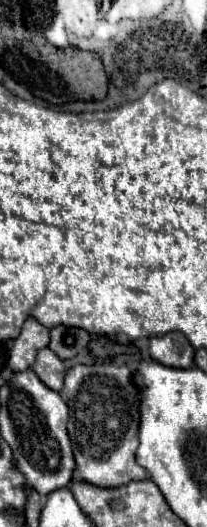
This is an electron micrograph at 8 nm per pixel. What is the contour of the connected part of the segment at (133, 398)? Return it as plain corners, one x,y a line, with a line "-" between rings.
94,363
94,365
74,365
68,369
64,379
64,389
60,395
70,407
68,433
72,439
72,449
76,457
76,477
96,487
122,487
134,479
150,479
150,473
136,463
134,455
138,449
138,427
140,427
140,387
134,381
136,371
128,365
116,363

